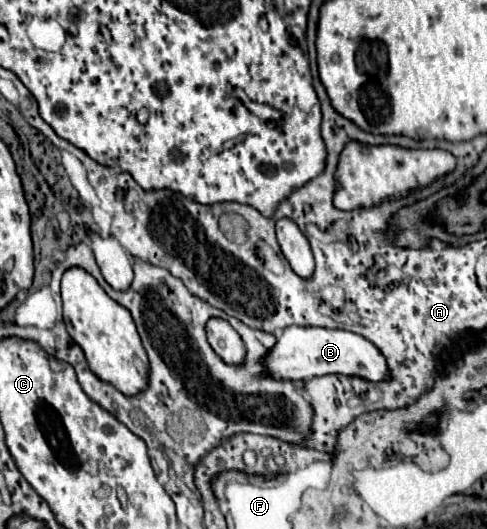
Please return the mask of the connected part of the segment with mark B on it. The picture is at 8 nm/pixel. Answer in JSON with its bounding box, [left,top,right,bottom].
[261,326,389,382]

